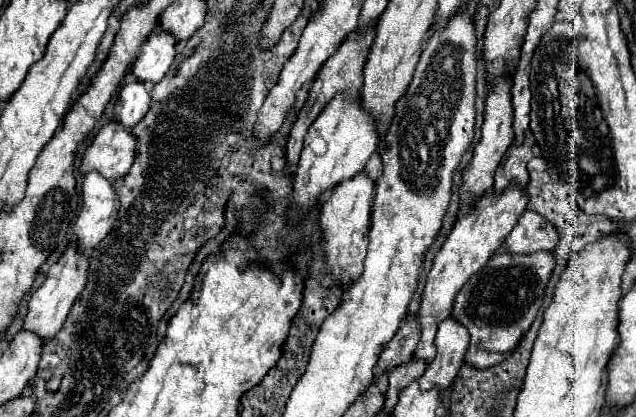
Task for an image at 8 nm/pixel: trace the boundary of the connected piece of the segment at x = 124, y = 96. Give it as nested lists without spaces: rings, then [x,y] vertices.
[[[130,81],[128,85],[122,87],[114,103],[114,119],[122,127],[132,129],[146,115],[148,107],[150,107],[148,87],[142,85],[140,81]]]

